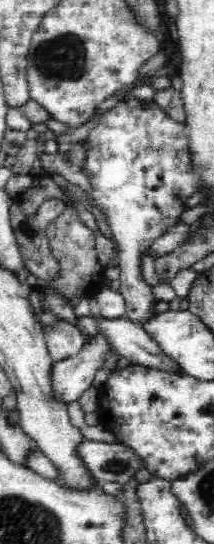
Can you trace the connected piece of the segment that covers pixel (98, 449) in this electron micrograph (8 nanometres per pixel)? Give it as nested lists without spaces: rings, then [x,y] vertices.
[[[84,439],[79,445],[79,457],[91,476],[99,485],[105,483],[124,484],[134,480],[135,474],[145,467],[141,457],[131,448],[118,442],[97,442]]]

